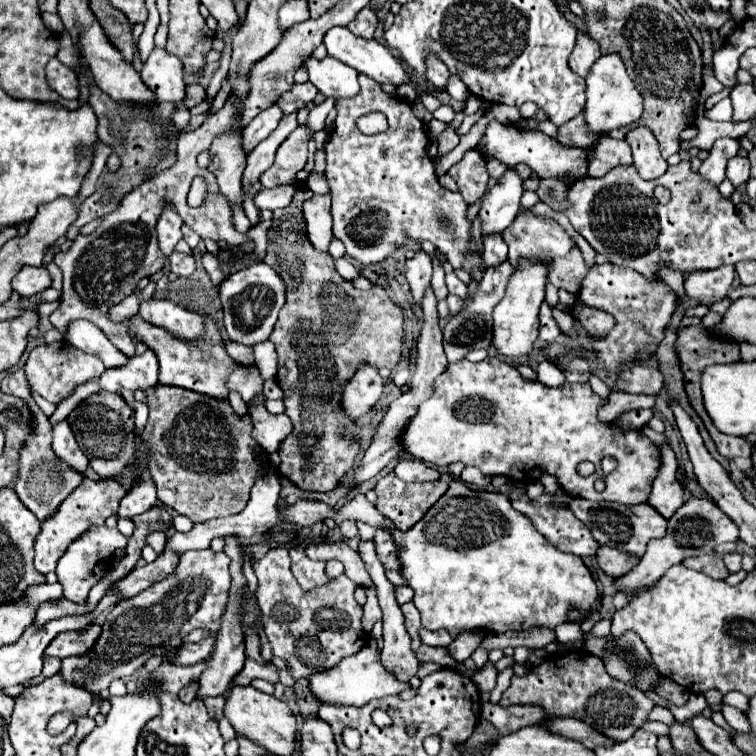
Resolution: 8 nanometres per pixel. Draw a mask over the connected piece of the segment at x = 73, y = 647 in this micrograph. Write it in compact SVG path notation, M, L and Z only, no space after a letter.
M90 625L84 633L80 631L64 631L52 639L52 643L46 647L46 657L70 657L70 655L84 655L88 649L94 647L94 641L100 637L102 627Z

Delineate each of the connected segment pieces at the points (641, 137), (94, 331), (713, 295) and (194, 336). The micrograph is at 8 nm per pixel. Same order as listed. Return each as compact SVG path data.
M648 127L632 129L626 135L626 141L632 147L634 167L642 179L658 179L660 175L664 175L668 163L662 159L658 141L652 135L652 131L648 131Z
M74 321L68 327L66 341L84 353L100 357L108 369L124 367L124 363L128 363L128 357L124 357L124 353L118 351L94 323Z
M734 265L712 269L712 271L696 271L686 279L686 293L692 299L700 301L702 305L710 307L712 303L726 297L734 277L736 277Z
M150 299L140 305L140 317L146 323L166 329L172 337L180 341L198 341L204 335L204 319L194 311L186 311L184 307L166 301L166 299Z

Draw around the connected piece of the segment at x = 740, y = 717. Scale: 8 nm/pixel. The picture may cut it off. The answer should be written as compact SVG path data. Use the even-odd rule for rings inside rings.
M722 705L722 715L734 731L748 731L748 719L744 719L744 713L740 713L738 709L730 705Z

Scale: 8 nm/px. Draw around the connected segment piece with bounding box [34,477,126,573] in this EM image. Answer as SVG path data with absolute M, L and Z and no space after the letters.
M84 479L84 483L72 493L68 495L68 499L60 505L60 509L48 517L42 523L42 531L36 537L36 569L40 573L50 573L56 569L56 563L60 559L60 555L64 555L64 551L68 549L68 543L80 539L80 535L84 535L84 531L88 531L88 527L94 525L104 525L104 521L110 515L118 513L118 505L120 499L126 495L124 487L120 487L120 483L116 483L116 479Z

